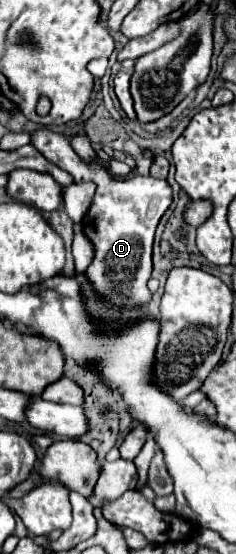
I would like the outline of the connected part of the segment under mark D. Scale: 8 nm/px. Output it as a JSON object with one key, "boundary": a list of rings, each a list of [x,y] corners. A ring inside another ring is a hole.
{"boundary":[[[47,128],[31,132],[31,144],[53,164],[63,168],[73,176],[75,182],[95,182],[97,192],[89,212],[83,218],[83,232],[95,248],[95,258],[85,270],[85,278],[91,284],[93,292],[107,300],[119,312],[139,308],[151,302],[151,292],[147,280],[151,278],[151,250],[153,236],[161,216],[173,202],[171,186],[167,180],[157,180],[153,176],[131,176],[115,178],[103,166],[87,166],[79,154],[73,150],[67,136],[57,134]],[[135,270],[139,272],[135,276]]]}

